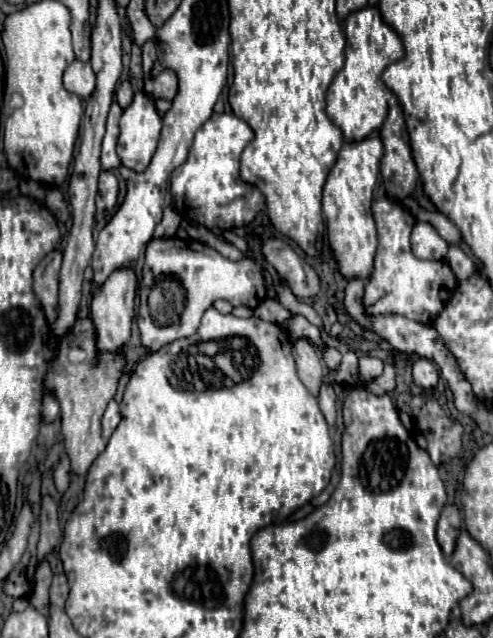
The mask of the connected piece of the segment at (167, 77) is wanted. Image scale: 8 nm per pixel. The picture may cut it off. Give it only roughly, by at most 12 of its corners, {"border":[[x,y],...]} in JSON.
{"border":[[173,70],[145,82],[153,98],[173,100],[179,80]]}

